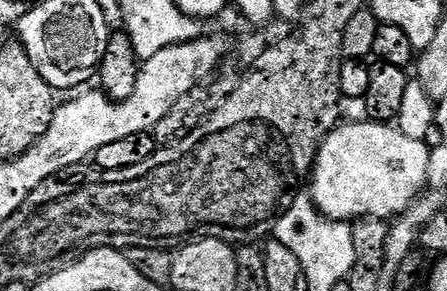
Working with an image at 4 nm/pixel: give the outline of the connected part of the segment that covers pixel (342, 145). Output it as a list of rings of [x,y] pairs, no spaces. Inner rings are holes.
[[[344,123],[334,132],[329,132],[319,145],[319,155],[315,157],[313,175],[309,180],[309,192],[315,201],[315,207],[333,220],[355,222],[363,217],[398,217],[411,207],[416,197],[424,191],[422,188],[428,187],[431,148],[417,138],[405,138],[405,134],[401,134],[401,130],[390,123],[366,123]]]

